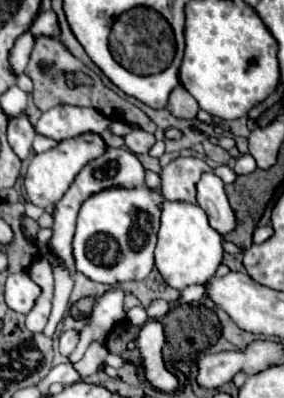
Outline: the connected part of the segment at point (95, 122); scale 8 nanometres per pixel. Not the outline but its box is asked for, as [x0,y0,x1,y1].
[35,105,111,141]

